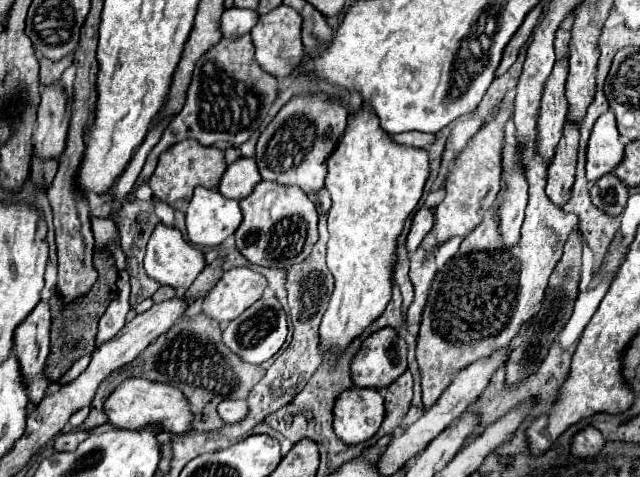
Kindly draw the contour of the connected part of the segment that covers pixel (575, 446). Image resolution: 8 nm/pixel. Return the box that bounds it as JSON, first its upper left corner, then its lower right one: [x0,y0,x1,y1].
[571,427,605,459]

